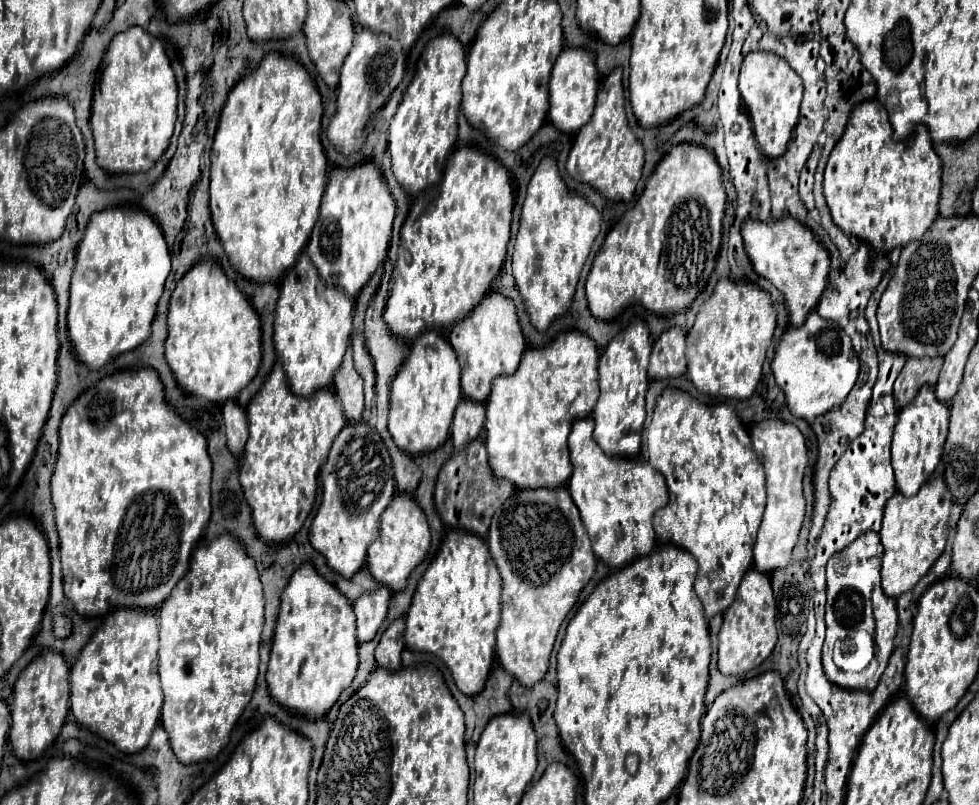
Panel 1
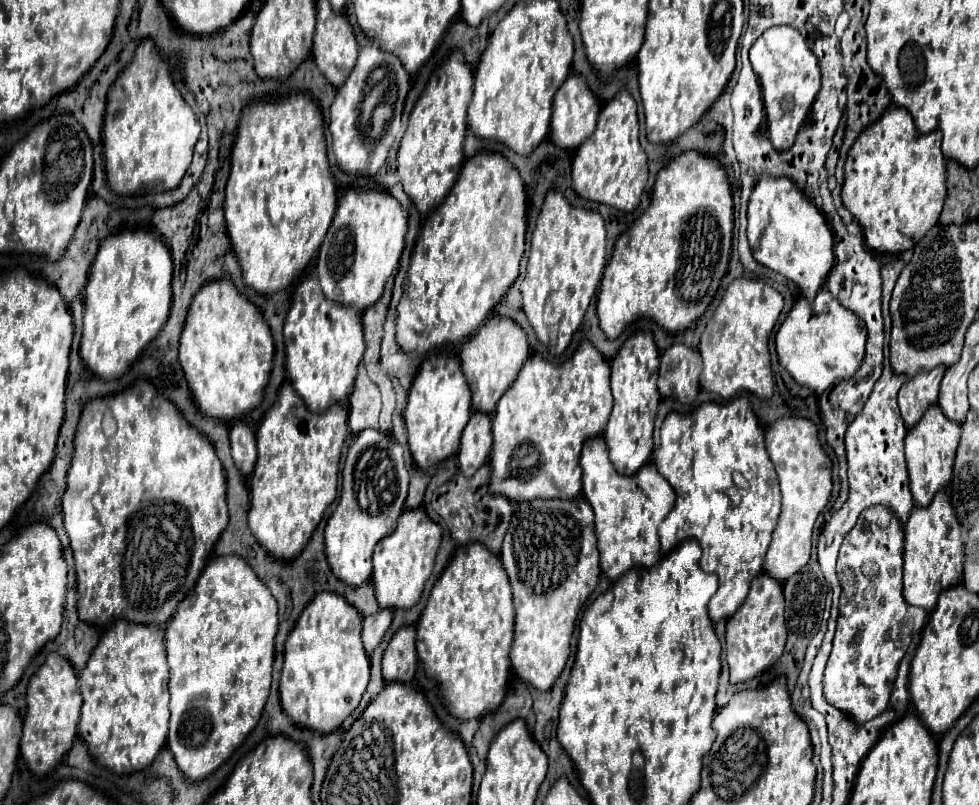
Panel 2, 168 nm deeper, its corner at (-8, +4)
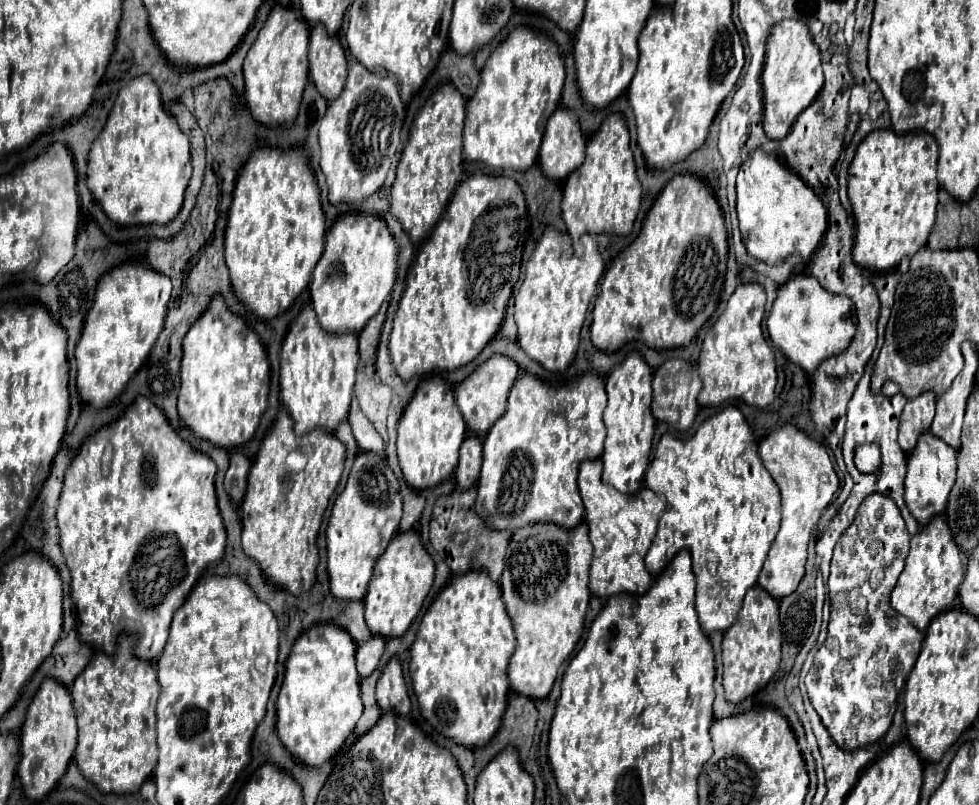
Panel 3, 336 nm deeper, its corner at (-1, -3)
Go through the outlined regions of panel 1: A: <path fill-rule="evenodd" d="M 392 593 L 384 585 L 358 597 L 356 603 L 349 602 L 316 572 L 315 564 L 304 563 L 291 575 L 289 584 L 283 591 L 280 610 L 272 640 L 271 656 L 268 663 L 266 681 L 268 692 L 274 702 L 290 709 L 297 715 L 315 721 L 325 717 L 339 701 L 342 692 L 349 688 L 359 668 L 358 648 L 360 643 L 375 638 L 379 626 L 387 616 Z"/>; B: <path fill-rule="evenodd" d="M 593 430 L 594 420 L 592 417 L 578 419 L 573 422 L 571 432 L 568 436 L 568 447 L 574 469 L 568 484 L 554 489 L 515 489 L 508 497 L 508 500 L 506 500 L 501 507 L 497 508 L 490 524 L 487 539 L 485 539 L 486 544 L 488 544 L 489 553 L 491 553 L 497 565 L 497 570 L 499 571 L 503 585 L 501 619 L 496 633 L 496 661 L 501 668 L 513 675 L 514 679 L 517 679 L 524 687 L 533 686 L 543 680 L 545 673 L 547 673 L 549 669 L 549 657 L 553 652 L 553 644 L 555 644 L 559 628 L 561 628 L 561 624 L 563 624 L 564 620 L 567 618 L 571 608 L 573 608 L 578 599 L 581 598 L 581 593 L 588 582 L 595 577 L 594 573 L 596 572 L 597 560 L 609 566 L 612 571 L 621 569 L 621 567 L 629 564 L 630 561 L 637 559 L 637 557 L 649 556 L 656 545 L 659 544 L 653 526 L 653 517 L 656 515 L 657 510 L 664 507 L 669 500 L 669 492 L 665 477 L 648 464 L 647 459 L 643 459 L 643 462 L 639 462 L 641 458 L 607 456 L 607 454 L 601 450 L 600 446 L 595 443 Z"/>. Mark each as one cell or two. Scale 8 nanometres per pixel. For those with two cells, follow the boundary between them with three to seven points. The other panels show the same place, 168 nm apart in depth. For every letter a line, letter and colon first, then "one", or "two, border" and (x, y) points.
A: two, border (352, 603), (355, 616), (355, 634), (360, 642)
B: two, border (566, 486), (568, 494), (576, 505), (593, 555), (597, 559)

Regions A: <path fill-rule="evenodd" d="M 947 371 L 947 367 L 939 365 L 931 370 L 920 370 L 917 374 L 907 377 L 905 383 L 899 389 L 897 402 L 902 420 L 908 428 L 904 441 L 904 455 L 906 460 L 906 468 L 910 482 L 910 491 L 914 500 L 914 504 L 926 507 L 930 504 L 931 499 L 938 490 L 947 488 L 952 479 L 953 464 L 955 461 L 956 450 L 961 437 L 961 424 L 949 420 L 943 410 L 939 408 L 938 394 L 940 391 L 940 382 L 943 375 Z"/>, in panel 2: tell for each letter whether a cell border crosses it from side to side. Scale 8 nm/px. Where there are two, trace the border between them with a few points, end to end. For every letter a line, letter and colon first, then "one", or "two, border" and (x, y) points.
A: two, border (935, 404), (932, 403), (918, 421), (908, 428)

